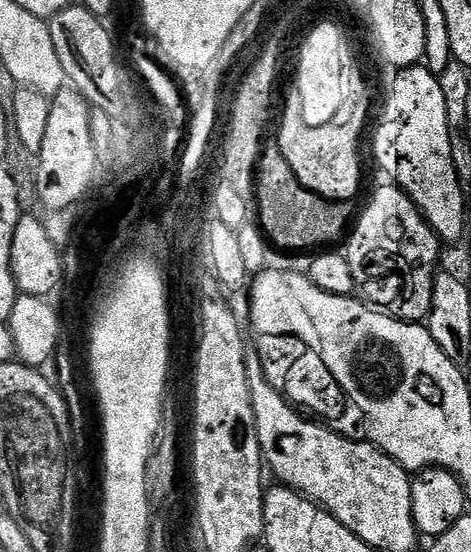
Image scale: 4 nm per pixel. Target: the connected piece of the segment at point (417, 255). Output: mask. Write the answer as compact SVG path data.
M387 187L380 188L373 194L372 201L365 206L361 216L359 213L347 237L349 240L346 255L350 274L354 274L359 299L371 304L374 308L387 312L389 316L397 316L399 320L424 322L430 316L432 287L438 273L436 263L440 260L442 241L435 230L424 220L424 215L416 209L415 202L401 188Z

